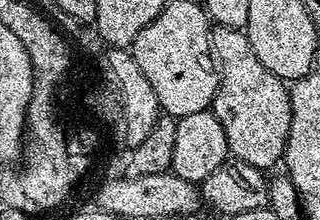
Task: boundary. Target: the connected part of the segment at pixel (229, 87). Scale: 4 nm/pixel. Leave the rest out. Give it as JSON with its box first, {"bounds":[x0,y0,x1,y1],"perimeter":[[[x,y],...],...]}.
{"bounds":[210,24,292,171],"perimeter":[[[213,24],[210,29],[212,52],[220,74],[220,86],[210,111],[226,131],[229,154],[250,167],[272,171],[284,160],[284,148],[290,135],[292,94],[289,86],[274,71],[266,71],[244,29]]]}

